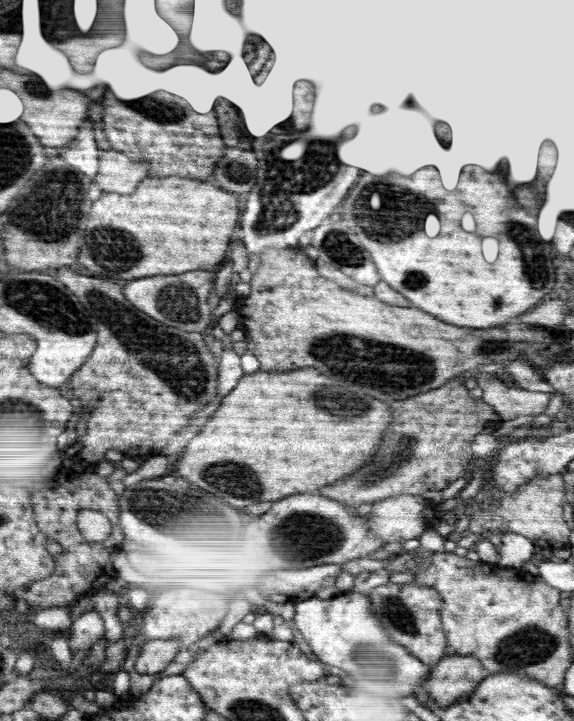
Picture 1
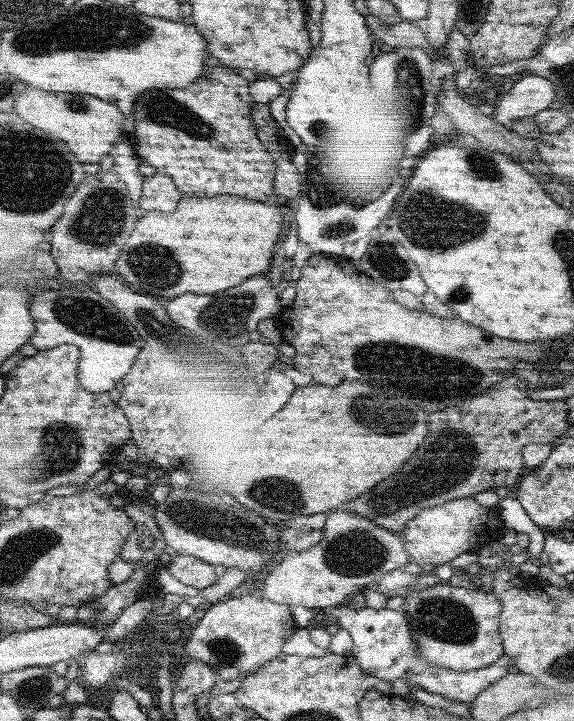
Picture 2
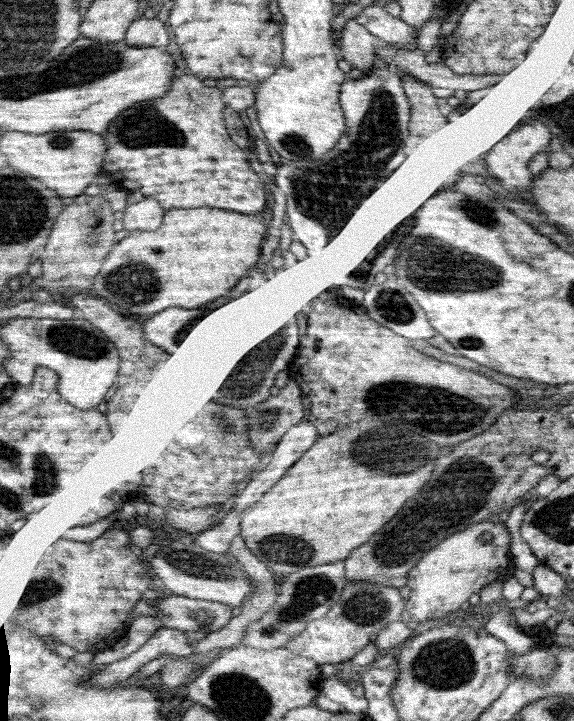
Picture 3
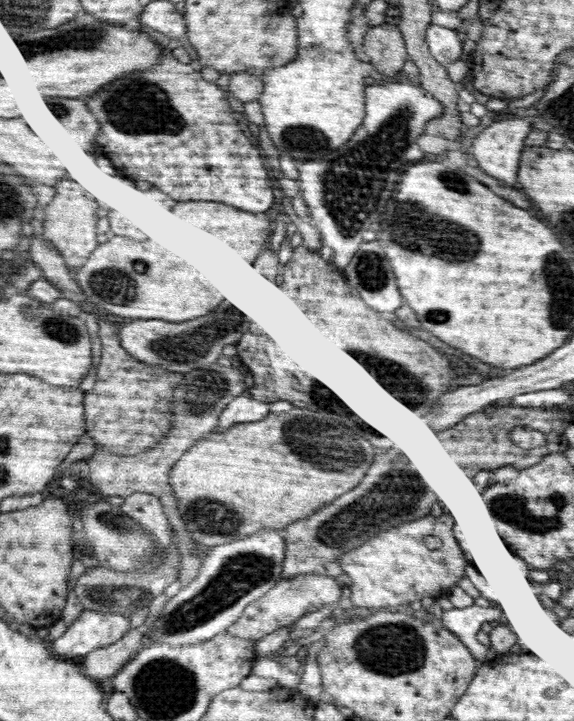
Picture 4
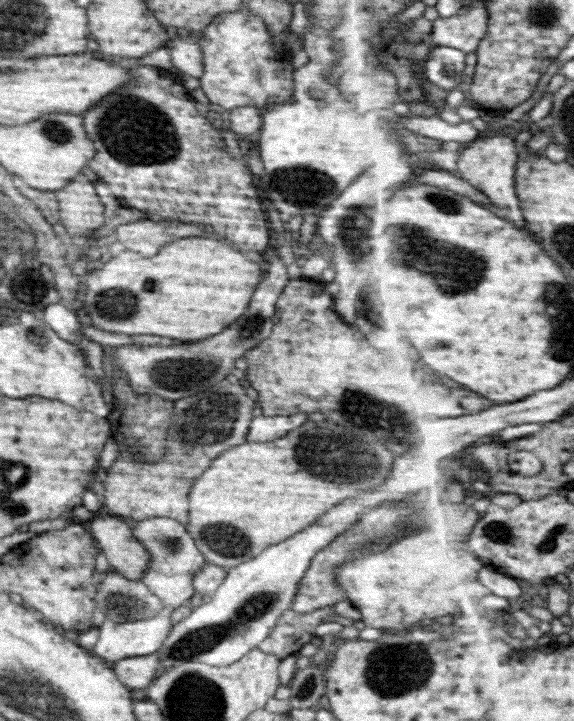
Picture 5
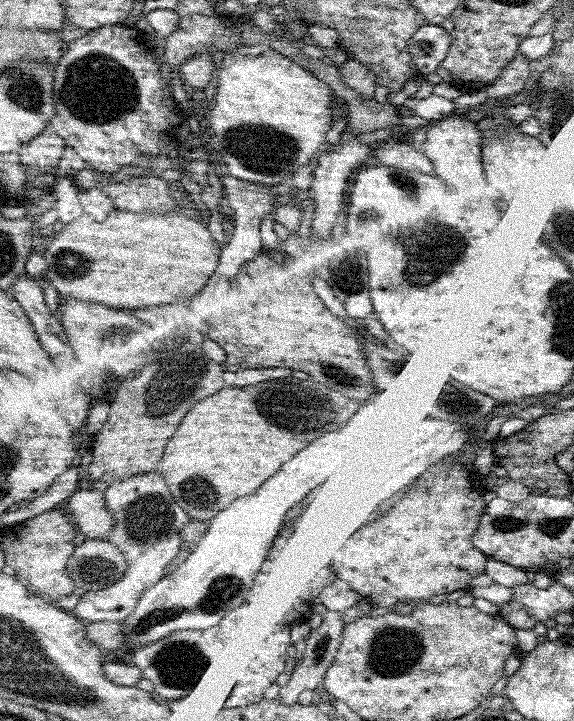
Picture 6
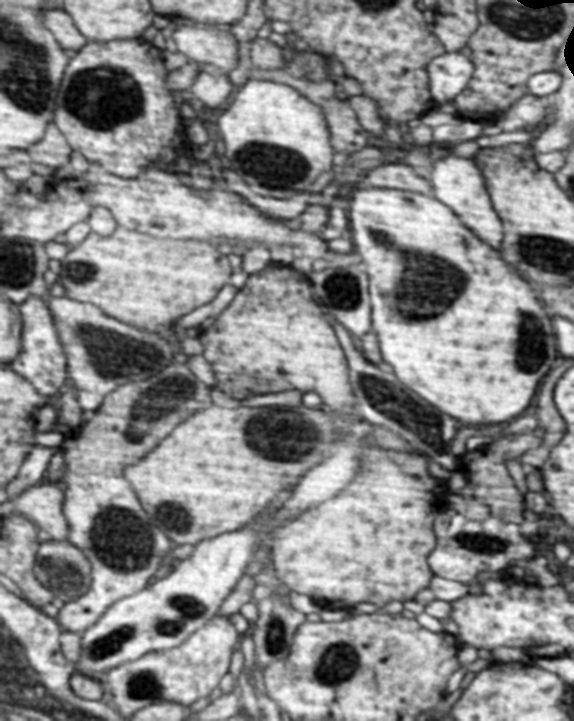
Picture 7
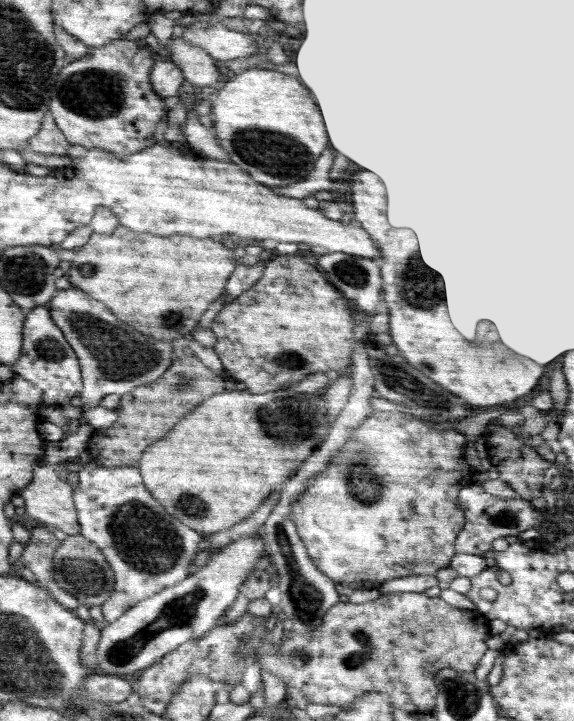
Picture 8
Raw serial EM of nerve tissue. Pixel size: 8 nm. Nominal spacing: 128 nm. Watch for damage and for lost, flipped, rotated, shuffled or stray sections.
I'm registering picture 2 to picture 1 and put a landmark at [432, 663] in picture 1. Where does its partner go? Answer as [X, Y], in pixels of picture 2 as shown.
[489, 674]

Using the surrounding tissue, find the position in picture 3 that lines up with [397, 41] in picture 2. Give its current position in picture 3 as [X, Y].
[370, 59]

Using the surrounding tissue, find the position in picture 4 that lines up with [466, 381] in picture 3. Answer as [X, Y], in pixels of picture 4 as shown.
[430, 357]

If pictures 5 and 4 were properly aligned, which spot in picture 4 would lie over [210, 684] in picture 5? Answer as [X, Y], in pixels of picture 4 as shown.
[177, 670]

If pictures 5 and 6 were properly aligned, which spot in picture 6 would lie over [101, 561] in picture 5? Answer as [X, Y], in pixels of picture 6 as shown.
[88, 533]

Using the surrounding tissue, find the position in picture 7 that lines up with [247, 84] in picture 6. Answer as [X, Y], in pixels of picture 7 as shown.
[267, 109]

